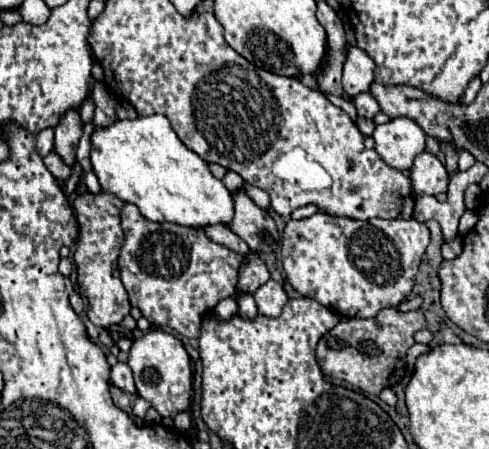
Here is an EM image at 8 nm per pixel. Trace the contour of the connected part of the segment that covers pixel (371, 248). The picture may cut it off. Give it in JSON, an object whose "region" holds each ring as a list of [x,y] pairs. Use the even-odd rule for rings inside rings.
{"region":[[[323,211],[315,213],[309,219],[289,221],[283,231],[283,269],[289,283],[301,295],[319,301],[327,309],[339,313],[341,317],[373,317],[381,309],[395,307],[407,299],[413,287],[413,279],[419,271],[421,259],[429,245],[429,229],[425,223],[415,219],[341,219],[325,215]]]}

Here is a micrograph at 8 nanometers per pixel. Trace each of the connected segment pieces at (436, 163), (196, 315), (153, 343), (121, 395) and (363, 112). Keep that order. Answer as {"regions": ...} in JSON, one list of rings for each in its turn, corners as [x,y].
{"regions":[[[[425,151],[415,159],[411,179],[415,195],[437,195],[447,191],[449,173],[435,155]]],[[[125,203],[121,209],[121,227],[125,233],[119,255],[121,281],[129,293],[131,307],[139,307],[151,325],[169,327],[183,337],[199,337],[201,317],[230,296],[237,297],[240,317],[257,317],[253,295],[239,295],[237,291],[237,271],[243,257],[211,241],[203,229],[147,221],[133,203]]],[[[153,329],[133,341],[127,363],[133,371],[139,397],[149,401],[161,417],[173,419],[177,413],[189,410],[193,394],[193,368],[189,353],[179,337],[163,329]]],[[[111,387],[111,397],[113,397],[113,403],[115,403],[119,409],[123,409],[125,413],[131,415],[131,409],[133,409],[135,399],[137,399],[135,395],[129,395],[129,393],[121,391],[119,387]]],[[[369,93],[357,95],[357,99],[355,99],[353,103],[355,103],[355,107],[357,107],[357,115],[359,115],[359,117],[373,119],[373,117],[381,111],[379,103],[377,103],[377,101],[373,99],[373,95],[369,95]]]]}

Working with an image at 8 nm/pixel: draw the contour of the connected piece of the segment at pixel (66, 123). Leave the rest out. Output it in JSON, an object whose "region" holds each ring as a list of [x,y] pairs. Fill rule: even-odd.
{"region":[[[69,111],[69,115],[61,119],[61,127],[55,127],[53,151],[63,159],[65,165],[75,163],[75,151],[77,151],[81,133],[83,133],[83,123],[79,117],[79,111]]]}

